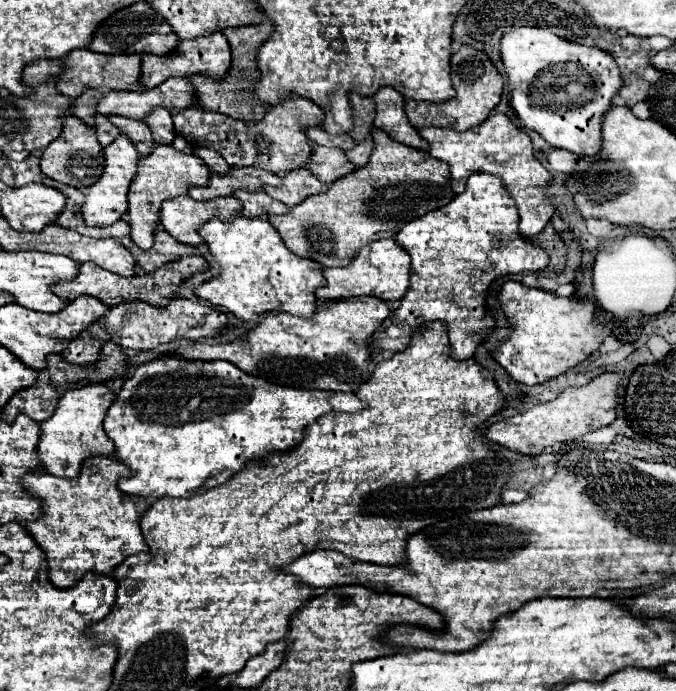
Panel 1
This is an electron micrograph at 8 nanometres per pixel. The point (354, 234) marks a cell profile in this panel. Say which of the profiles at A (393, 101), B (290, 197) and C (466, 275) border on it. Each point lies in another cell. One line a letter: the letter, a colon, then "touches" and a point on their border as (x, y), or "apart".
A: touches (398, 141)
B: touches (310, 195)
C: touches (425, 213)

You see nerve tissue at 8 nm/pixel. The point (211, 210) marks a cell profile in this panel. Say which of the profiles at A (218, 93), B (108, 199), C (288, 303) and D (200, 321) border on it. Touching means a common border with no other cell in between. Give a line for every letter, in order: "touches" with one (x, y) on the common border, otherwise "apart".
A: apart
B: apart
C: touches (212, 217)
D: apart

